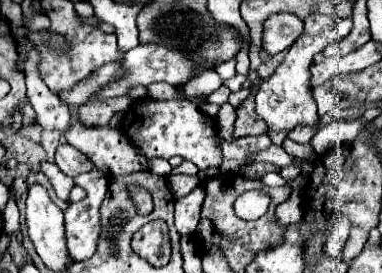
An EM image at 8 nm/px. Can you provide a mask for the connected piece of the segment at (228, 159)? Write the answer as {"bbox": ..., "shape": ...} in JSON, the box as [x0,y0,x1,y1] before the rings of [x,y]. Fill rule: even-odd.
{"bbox":[221,135,271,173],"shape":[[[269,135],[243,137],[243,139],[225,141],[221,145],[221,151],[223,151],[221,173],[237,173],[239,171],[239,165],[243,165],[247,161],[247,157],[251,157],[251,153],[269,149],[269,145],[271,145]]]}

